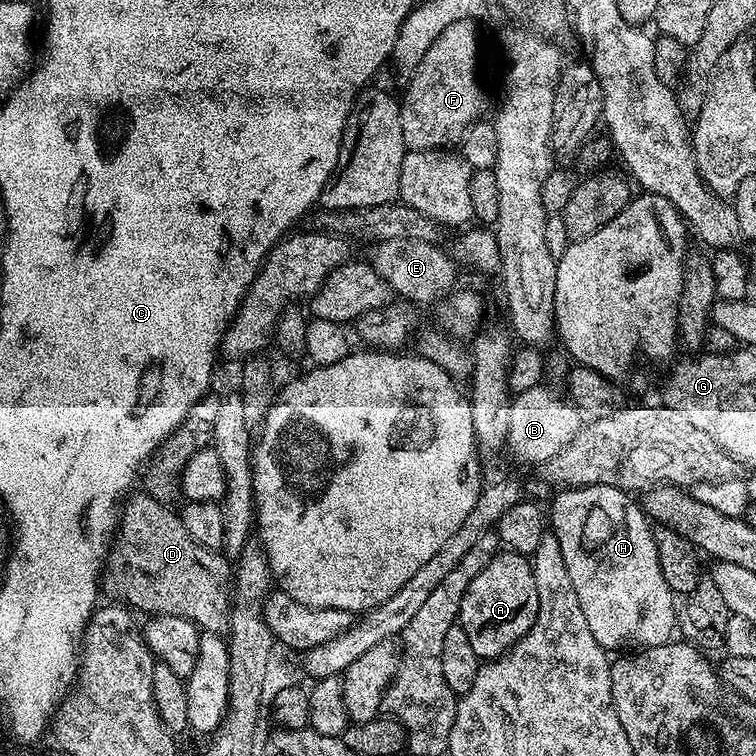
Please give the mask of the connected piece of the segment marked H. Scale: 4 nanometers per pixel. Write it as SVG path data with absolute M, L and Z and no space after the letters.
M590 484L587 486L568 486L552 500L552 512L550 508L550 528L558 538L562 546L562 558L566 562L566 570L570 570L570 582L574 582L574 594L578 594L578 602L582 606L582 614L586 614L586 622L590 622L590 634L600 643L601 648L613 650L639 650L642 648L653 648L669 643L673 639L674 629L678 624L678 608L672 599L674 593L669 588L666 578L662 578L662 566L658 566L658 550L654 546L652 537L653 525L650 523L648 516L641 508L641 505L631 500L627 491L619 488L612 488L608 484Z

